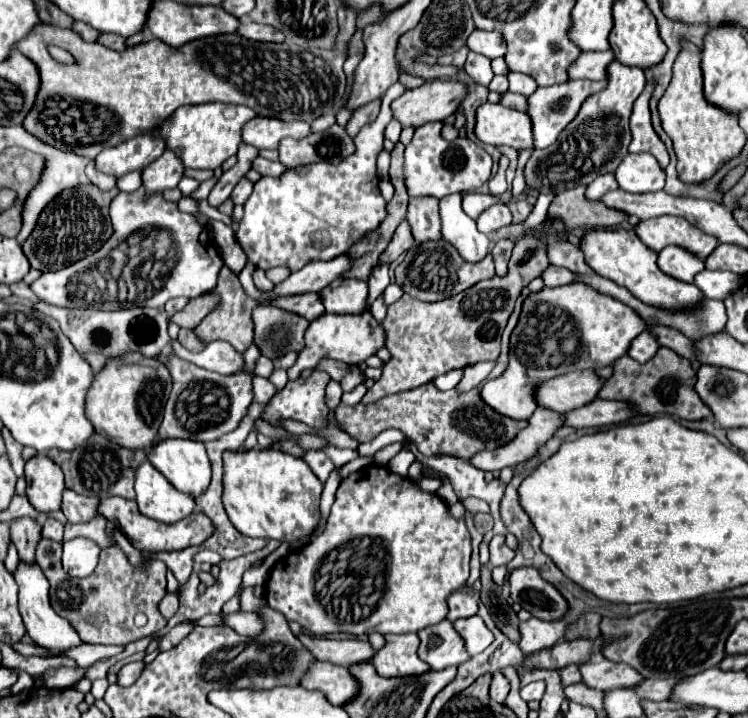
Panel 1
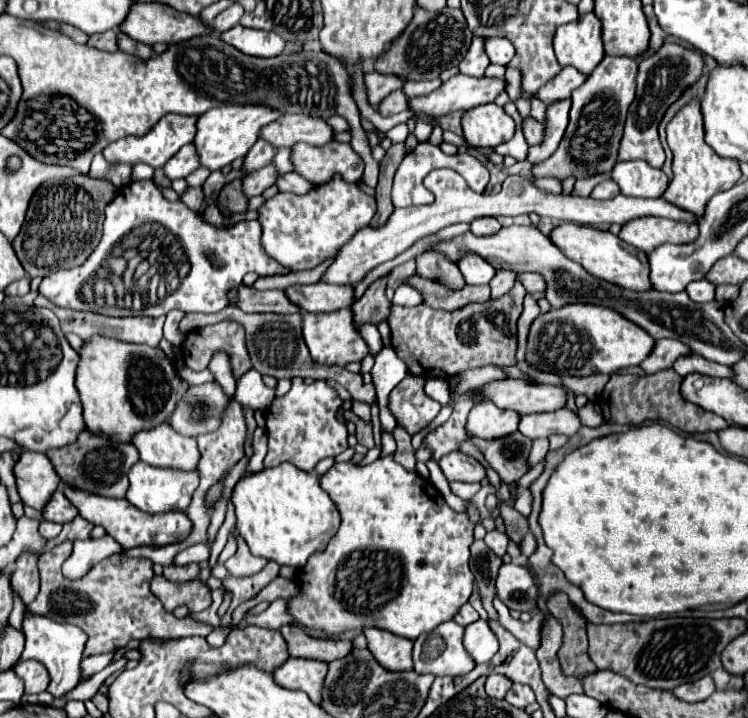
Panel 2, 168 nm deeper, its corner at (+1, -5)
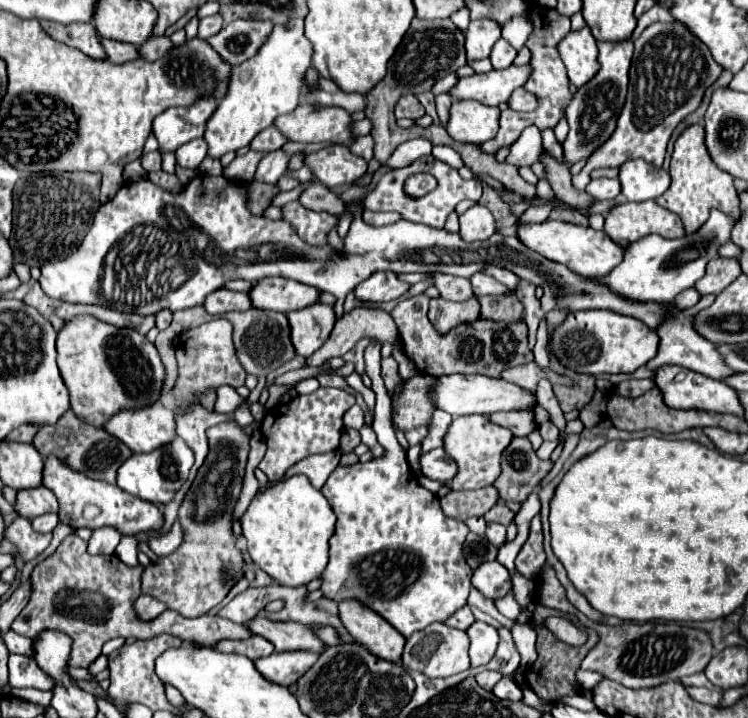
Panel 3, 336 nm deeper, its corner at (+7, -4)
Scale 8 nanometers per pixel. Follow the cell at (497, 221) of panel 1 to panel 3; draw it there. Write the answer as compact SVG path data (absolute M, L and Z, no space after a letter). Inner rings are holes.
M475 205L475 207L467 209L463 215L459 215L459 221L461 221L459 235L465 241L489 239L495 233L495 219L493 219L493 215L485 207L481 207L481 205Z

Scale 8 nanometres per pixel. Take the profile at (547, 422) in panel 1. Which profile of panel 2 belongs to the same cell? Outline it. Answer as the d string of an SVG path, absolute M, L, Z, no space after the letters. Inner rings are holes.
M463 452L445 454L439 460L439 468L447 482L481 482L485 478L485 468Z

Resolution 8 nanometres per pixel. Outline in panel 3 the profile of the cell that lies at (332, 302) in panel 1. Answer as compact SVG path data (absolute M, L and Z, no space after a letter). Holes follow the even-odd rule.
M283 277L261 279L251 289L249 295L257 309L283 311L283 313L309 307L321 299L321 291L317 291L315 287L297 283L293 279L283 279Z

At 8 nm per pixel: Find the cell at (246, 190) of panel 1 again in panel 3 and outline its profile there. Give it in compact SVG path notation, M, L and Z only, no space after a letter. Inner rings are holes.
M283 151L267 153L267 155L259 161L259 165L257 165L255 179L261 181L261 183L271 183L271 185L275 185L275 183L279 181L279 177L285 173L289 159L291 159L291 157L285 155Z

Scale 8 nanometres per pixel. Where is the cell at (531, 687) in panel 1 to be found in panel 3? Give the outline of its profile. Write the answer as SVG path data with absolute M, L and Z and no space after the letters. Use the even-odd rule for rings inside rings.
M503 677L497 685L495 685L495 689L493 689L493 693L499 697L499 699L509 699L509 701L523 701L523 691L521 691L521 687L513 681L513 679L509 679L509 677Z

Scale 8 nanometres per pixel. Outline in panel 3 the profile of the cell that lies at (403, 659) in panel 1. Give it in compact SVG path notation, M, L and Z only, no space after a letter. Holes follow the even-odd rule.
M343 601L339 603L339 619L349 635L365 645L373 655L393 663L401 661L405 637L385 623L385 619L377 617L377 613L357 601Z

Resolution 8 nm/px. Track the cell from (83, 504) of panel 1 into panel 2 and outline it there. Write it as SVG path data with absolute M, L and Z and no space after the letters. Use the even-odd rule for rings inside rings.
M55 490L53 496L49 498L49 502L43 506L41 514L43 514L43 520L65 524L77 516L77 508L69 504L69 500L63 496L61 490Z

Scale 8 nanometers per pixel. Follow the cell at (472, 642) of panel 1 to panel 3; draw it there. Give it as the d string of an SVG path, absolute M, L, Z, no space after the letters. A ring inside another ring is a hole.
M475 621L469 629L467 635L471 639L471 647L469 647L469 657L471 657L471 667L479 667L489 663L489 659L495 655L497 643L499 643L499 635L497 629L483 623L483 621Z

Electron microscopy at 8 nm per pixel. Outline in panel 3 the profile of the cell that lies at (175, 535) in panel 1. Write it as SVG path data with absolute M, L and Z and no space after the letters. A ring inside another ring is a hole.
M53 455L45 459L45 471L43 471L43 485L49 487L57 501L59 501L59 519L63 523L69 523L73 529L79 527L89 527L89 529L99 529L99 527L113 527L121 531L121 535L137 535L137 533L147 533L147 531L159 531L163 523L163 515L157 509L157 505L147 503L143 499L133 499L133 495L121 491L117 485L109 485L105 481L93 481L73 469L69 469L65 463L57 461ZM85 505L97 505L101 513L87 521L83 519L83 507Z

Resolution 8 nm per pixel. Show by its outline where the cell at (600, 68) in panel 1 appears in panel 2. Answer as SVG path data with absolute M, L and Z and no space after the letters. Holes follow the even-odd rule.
M567 66L567 68L563 68L563 72L559 76L555 76L555 80L551 80L543 88L539 88L533 96L539 98L545 106L549 106L553 102L571 98L571 92L575 88L579 88L585 80L587 80L587 76L583 76L581 72L575 72L575 68Z

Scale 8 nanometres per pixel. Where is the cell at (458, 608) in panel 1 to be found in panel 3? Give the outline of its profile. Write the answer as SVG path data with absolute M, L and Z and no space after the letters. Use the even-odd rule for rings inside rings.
M465 605L465 607L461 607L459 611L455 611L445 623L449 625L449 627L455 627L455 629L467 629L471 623L475 621L475 617L473 617L473 613L469 611L469 607Z

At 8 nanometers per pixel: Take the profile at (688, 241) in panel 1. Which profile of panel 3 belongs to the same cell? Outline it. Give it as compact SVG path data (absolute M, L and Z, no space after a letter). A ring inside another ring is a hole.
M625 201L613 207L605 217L605 233L617 245L629 245L649 233L657 233L665 239L677 239L685 235L685 227L675 213L659 207L655 201Z

